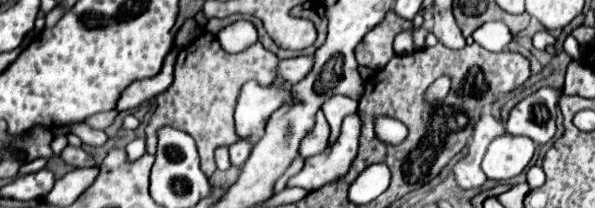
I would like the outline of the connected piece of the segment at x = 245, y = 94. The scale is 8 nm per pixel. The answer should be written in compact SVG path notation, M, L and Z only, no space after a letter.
M256 80L246 82L240 90L234 114L238 136L246 138L260 132L276 108L292 106L292 102L296 102L296 98L292 98L290 88L284 88L282 84L274 82L260 86Z

